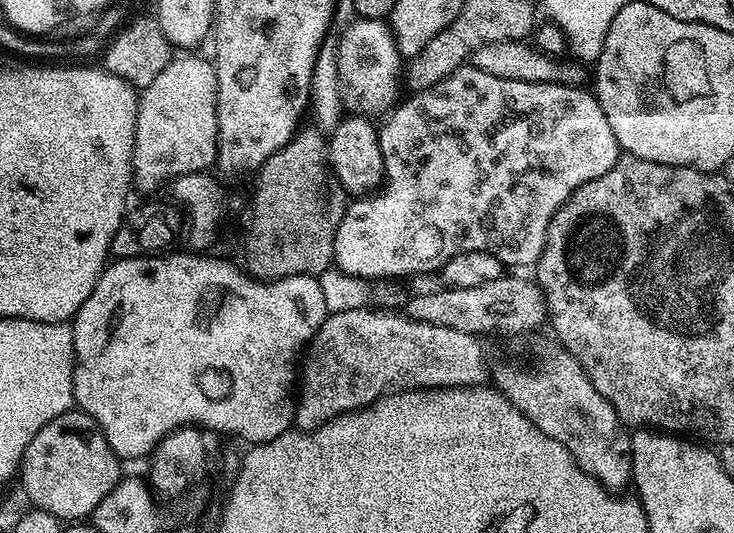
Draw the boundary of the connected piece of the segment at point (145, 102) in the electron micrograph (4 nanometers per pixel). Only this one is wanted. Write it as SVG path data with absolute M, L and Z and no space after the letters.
M176 54L166 66L166 70L162 70L162 74L158 74L158 78L154 78L154 82L150 82L139 93L138 96L138 118L136 119L136 129L134 130L134 154L132 155L132 182L135 191L152 192L155 188L167 185L169 182L176 180L182 174L190 174L191 172L208 172L216 163L216 147L218 146L218 114L216 113L216 95L218 94L218 78L216 77L216 65L211 59L208 60L204 56L196 56L200 54Z

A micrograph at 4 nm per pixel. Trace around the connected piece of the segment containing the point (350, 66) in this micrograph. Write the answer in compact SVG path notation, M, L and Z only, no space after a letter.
M356 18L341 34L336 44L337 74L340 78L343 93L343 107L349 113L375 117L375 112L387 113L397 103L400 88L402 89L402 57L391 27L384 20L365 20Z

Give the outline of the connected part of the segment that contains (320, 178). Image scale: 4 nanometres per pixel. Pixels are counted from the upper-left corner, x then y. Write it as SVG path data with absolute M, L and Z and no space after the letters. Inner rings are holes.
M315 126L301 127L292 137L290 142L282 150L278 150L274 154L270 154L266 158L266 162L255 173L256 193L252 196L252 217L248 220L248 233L244 236L244 260L248 263L249 277L258 280L281 280L287 276L314 276L323 277L323 272L333 267L334 264L334 238L338 234L338 226L342 226L342 218L346 214L350 203L350 197L344 191L342 182L338 182L338 178L334 174L334 170L330 166L330 158L328 157L328 141L326 136Z

